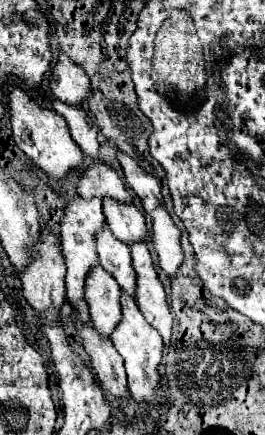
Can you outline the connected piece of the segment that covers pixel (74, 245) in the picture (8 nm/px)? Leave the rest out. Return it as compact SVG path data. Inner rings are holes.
M74 197L68 207L66 207L66 215L62 217L62 255L66 259L66 299L68 303L74 303L74 307L80 311L80 319L84 325L90 325L90 311L88 311L88 303L84 297L84 279L88 277L88 273L100 263L98 251L96 251L96 235L106 227L106 215L102 211L102 203L98 199L82 199L82 197Z

